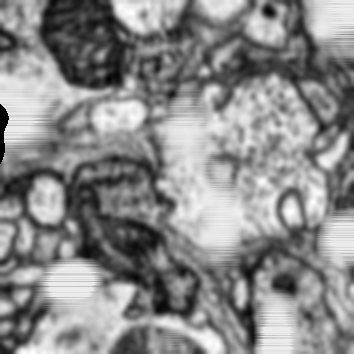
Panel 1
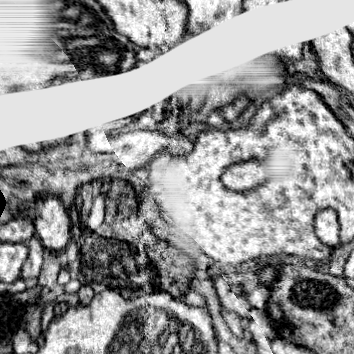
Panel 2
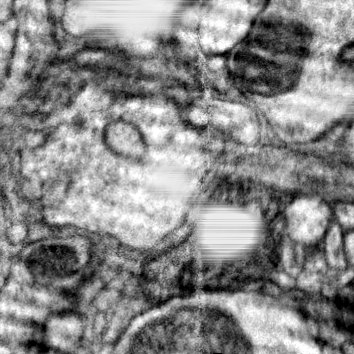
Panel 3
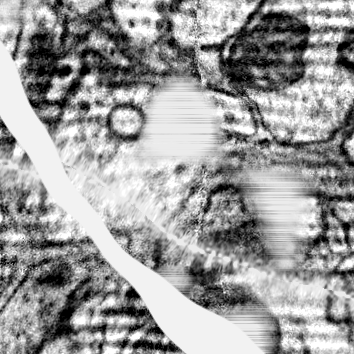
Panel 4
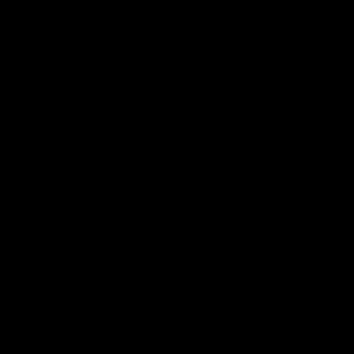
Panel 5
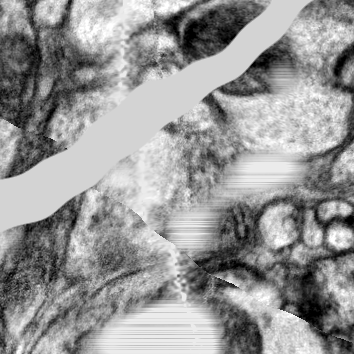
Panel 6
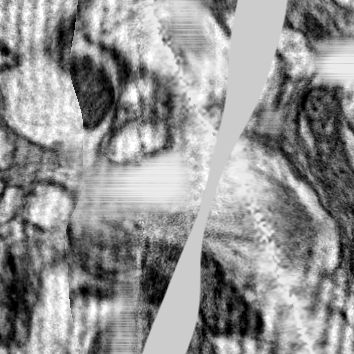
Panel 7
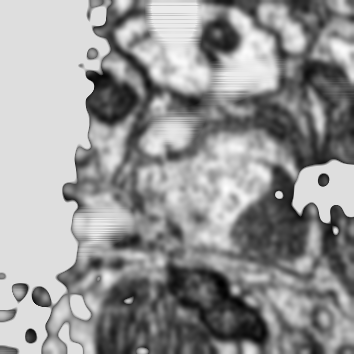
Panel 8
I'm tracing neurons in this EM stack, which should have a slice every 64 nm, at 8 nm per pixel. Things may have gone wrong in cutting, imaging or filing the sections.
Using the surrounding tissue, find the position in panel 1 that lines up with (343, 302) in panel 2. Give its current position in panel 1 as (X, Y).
(316, 293)

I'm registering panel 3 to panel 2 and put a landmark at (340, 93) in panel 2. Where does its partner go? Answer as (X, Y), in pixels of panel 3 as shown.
(36, 75)

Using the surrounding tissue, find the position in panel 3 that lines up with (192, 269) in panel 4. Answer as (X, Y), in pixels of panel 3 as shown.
(172, 281)

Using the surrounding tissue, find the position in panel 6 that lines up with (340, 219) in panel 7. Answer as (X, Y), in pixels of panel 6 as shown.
(64, 229)

